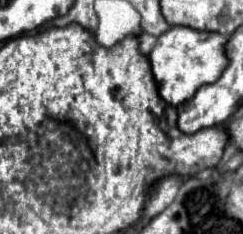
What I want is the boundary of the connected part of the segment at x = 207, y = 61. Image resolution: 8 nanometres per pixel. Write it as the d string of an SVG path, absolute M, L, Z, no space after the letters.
M171 27L163 35L159 35L153 51L147 55L151 63L153 77L159 87L159 95L171 107L179 107L187 99L195 95L201 85L215 83L223 69L227 67L227 57L223 53L225 37L209 31L195 31L189 27Z

